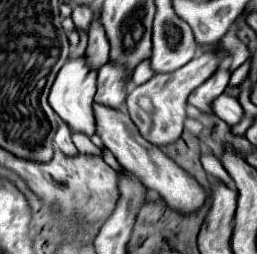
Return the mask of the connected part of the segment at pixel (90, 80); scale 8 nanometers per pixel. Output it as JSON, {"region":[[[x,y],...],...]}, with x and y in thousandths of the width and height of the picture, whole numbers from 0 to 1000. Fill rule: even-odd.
{"region":[[[339,217],[261,232],[261,248],[237,264],[237,280],[222,287],[206,319],[206,343],[191,366],[191,413],[284,516],[315,516],[331,531],[370,524],[370,469],[354,437],[354,406],[370,382],[370,335],[377,335],[377,280],[354,272],[354,256],[339,248]]]}

